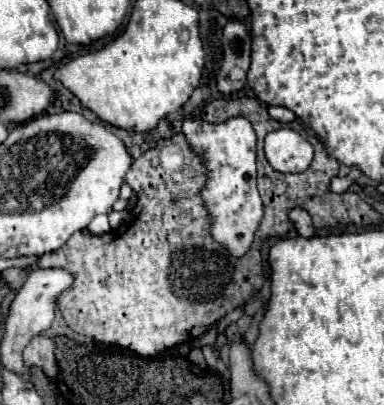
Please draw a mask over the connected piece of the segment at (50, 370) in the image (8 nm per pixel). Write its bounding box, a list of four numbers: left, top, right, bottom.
[23,336,57,380]

